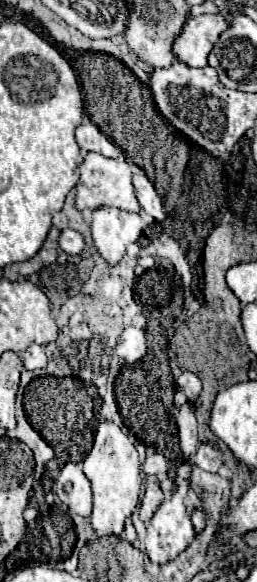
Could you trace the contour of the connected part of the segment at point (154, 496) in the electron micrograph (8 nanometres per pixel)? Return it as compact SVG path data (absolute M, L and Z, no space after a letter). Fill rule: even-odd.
M147 482L147 486L145 486L145 496L143 496L141 508L139 508L139 518L141 518L143 522L151 520L153 514L157 512L157 508L161 506L161 502L163 502L163 492L161 492L159 484L157 484L157 482Z

